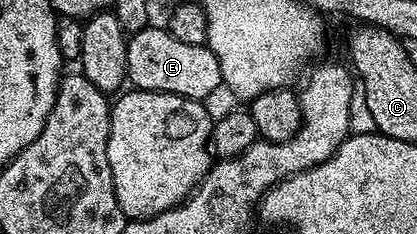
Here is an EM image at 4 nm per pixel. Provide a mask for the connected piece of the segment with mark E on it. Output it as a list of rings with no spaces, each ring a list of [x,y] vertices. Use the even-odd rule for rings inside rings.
[[[149,27],[131,34],[128,37],[128,54],[126,55],[128,64],[127,80],[137,89],[154,91],[155,93],[173,93],[179,97],[190,97],[193,99],[208,99],[208,96],[217,88],[221,88],[220,64],[218,59],[212,54],[212,50],[207,45],[191,45],[182,43],[170,35],[167,28]]]

